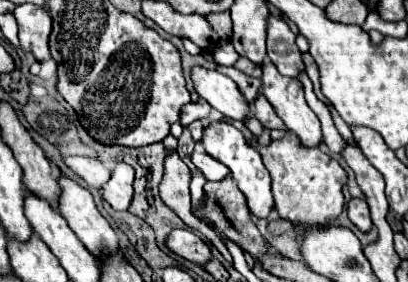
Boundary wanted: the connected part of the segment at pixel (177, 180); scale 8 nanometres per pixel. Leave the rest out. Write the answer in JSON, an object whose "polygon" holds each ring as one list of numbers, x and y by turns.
{"polygon":[[169,151,165,157,165,175,163,175,163,181,159,185,161,199,163,199,163,203,167,207,175,209,177,215,181,215,181,219,185,221,187,227,191,227,193,231,201,233,209,241,213,241,217,235,203,221,199,221,191,213,189,183,191,183,189,167,183,163,183,159,175,151]]}

